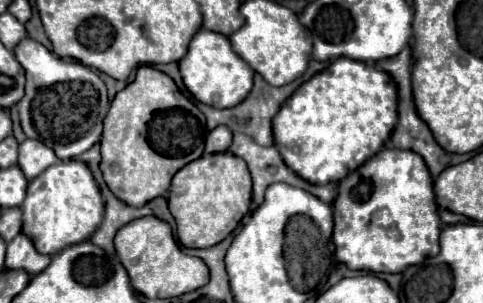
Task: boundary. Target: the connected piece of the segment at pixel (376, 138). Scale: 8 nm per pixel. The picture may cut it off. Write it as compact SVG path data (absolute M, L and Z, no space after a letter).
M338 57L324 71L316 73L312 79L302 83L294 95L280 107L272 119L274 145L278 147L284 163L302 179L316 185L338 183L350 171L358 169L366 159L376 155L384 141L390 137L396 125L396 83L386 71L376 69L364 61L352 61L348 57Z

